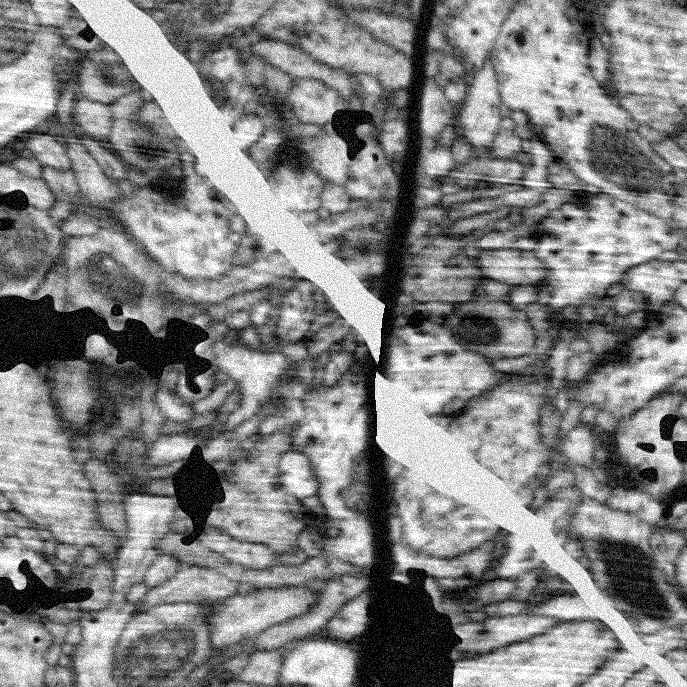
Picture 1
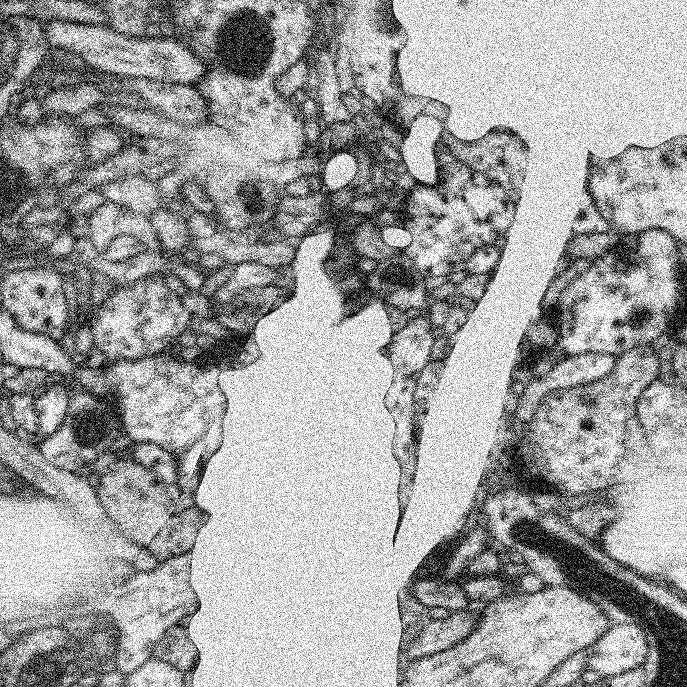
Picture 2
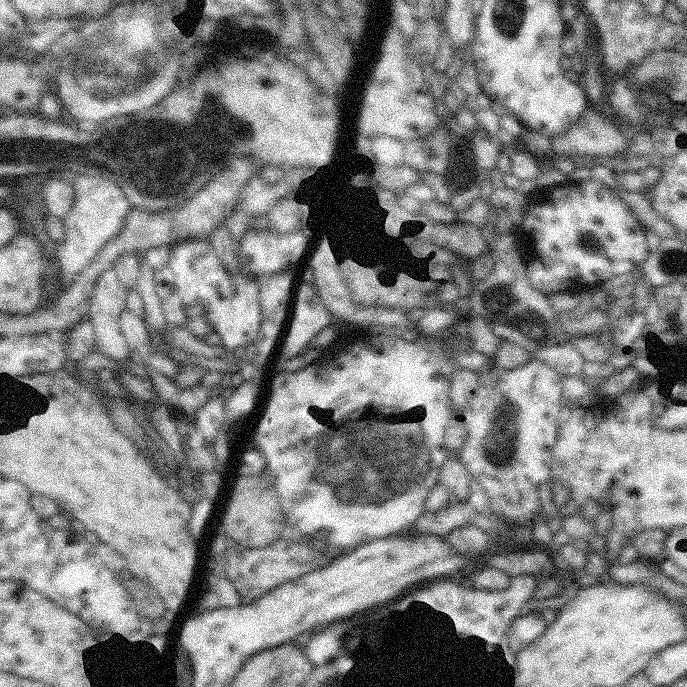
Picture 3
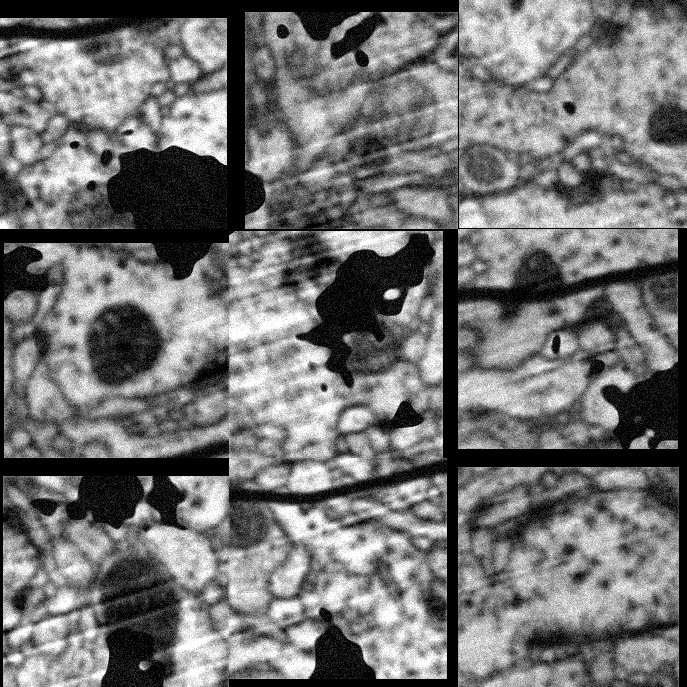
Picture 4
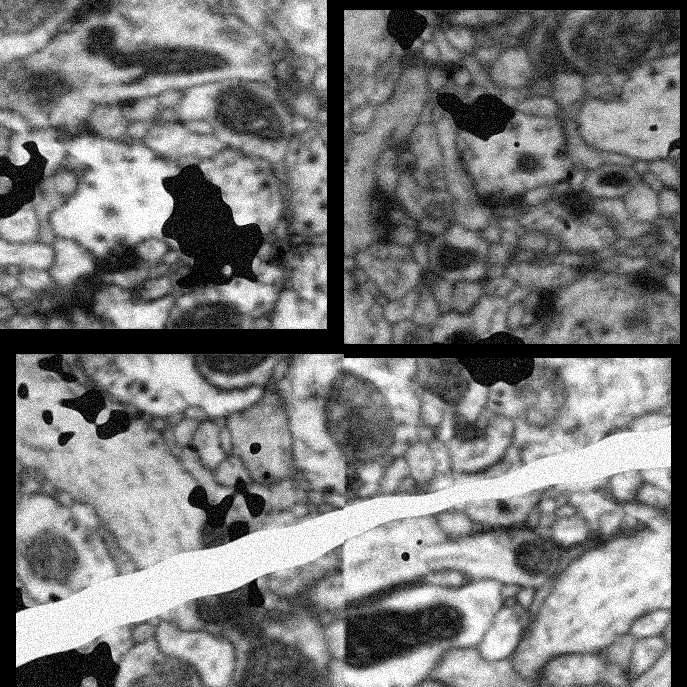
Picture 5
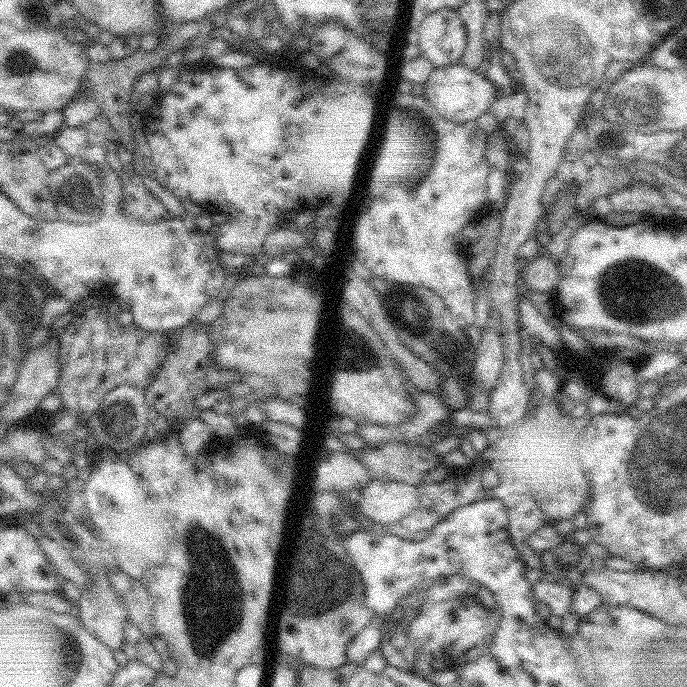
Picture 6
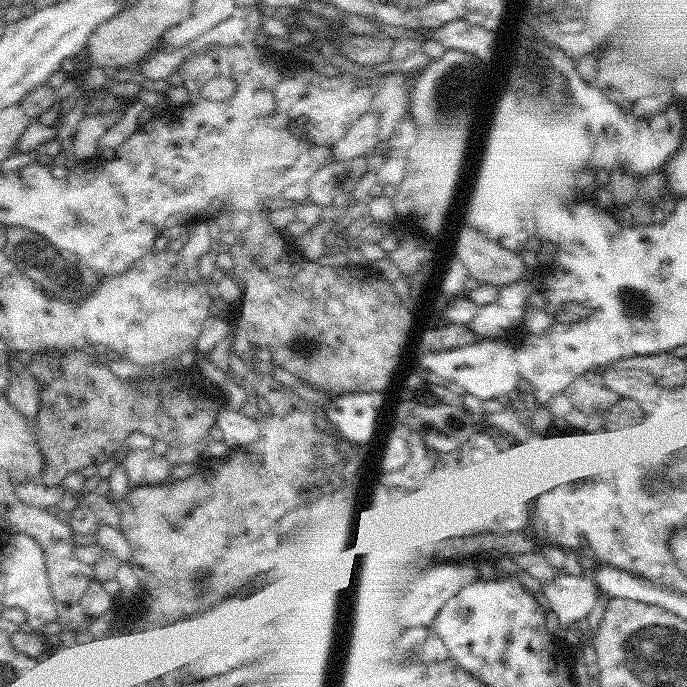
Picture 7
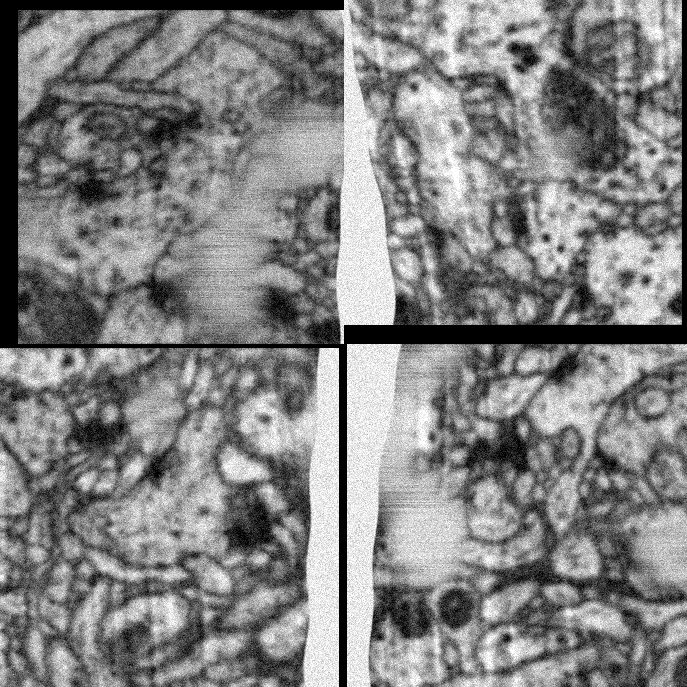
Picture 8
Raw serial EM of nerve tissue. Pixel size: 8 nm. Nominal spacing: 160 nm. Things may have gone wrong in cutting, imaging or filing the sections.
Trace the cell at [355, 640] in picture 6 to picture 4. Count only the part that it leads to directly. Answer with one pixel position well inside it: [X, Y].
[285, 584]

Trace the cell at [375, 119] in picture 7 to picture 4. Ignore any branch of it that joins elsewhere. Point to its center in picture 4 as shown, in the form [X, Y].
[51, 635]

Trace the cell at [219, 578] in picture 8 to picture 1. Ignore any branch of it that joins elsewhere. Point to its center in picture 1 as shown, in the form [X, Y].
[257, 556]

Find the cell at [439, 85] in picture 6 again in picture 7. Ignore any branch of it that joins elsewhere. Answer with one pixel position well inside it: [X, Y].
[457, 34]

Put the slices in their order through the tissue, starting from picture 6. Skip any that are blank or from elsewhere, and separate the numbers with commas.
6, 4, 7, 8, 1, 2, 3, 5

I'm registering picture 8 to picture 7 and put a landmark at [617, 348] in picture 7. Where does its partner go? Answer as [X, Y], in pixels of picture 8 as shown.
[642, 363]

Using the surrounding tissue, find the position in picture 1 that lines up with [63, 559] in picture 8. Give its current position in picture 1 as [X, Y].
[112, 556]

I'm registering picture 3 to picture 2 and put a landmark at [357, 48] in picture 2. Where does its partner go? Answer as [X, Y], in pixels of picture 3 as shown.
[480, 52]

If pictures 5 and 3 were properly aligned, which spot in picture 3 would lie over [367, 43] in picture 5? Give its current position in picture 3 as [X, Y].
[409, 104]

